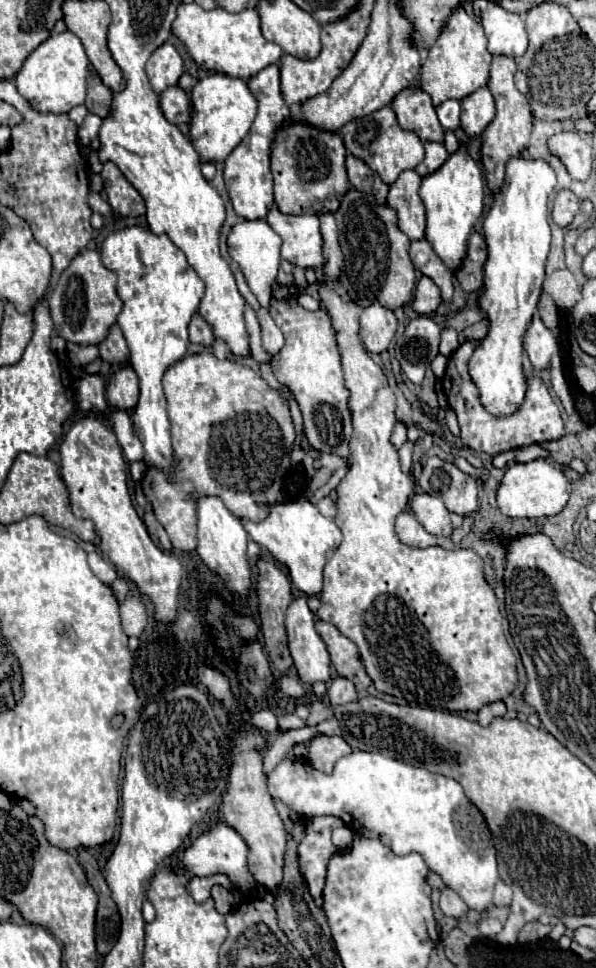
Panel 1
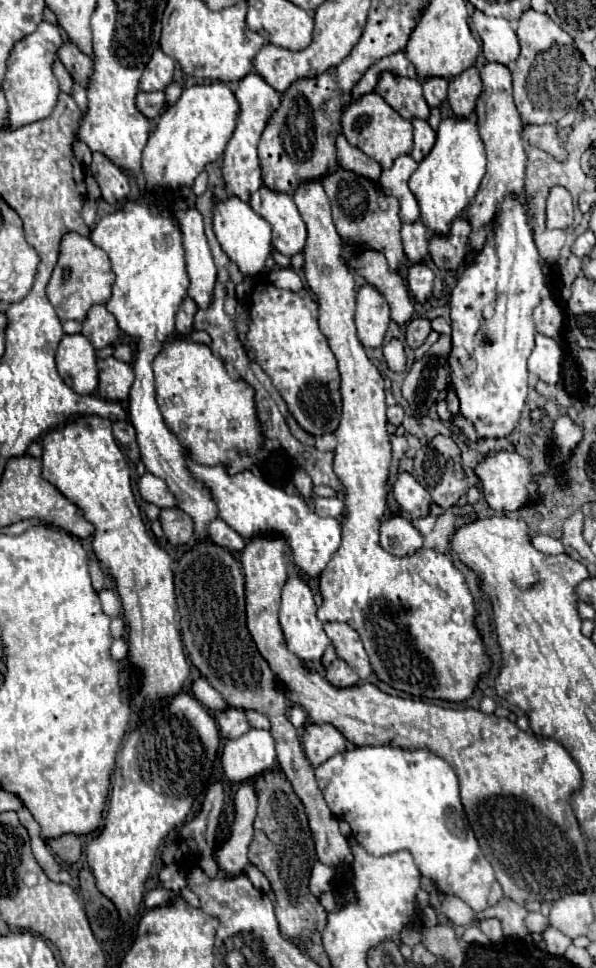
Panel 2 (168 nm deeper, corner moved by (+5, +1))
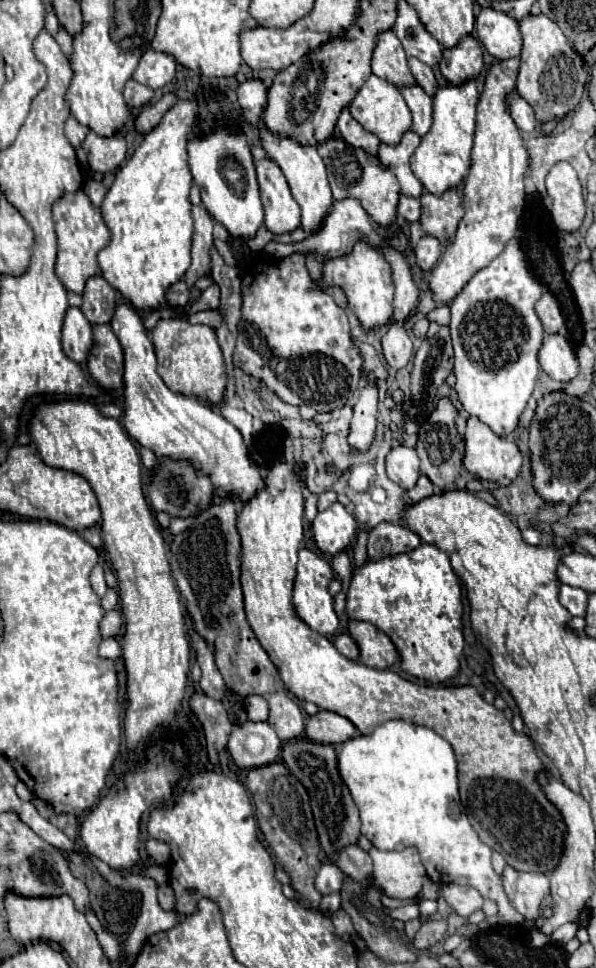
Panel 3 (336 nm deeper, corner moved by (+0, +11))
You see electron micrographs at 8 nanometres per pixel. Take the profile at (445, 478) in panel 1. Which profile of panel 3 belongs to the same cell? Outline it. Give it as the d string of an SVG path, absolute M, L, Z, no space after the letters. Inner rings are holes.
M443 396L435 402L433 412L419 428L419 440L417 440L415 450L421 460L421 472L425 476L429 476L433 486L439 486L441 490L445 490L447 486L451 486L455 482L455 478L459 476L459 470L463 466L461 460L463 460L463 448L465 448L465 442L463 442L465 422L467 420L457 412L451 398Z

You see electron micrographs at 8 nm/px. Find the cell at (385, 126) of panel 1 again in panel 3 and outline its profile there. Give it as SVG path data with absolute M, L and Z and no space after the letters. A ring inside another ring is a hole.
M371 74L369 80L361 86L361 90L357 92L357 96L351 100L349 104L351 116L369 132L373 132L375 136L379 136L381 142L395 146L399 144L403 132L407 132L411 128L411 110L407 108L401 92L387 80Z

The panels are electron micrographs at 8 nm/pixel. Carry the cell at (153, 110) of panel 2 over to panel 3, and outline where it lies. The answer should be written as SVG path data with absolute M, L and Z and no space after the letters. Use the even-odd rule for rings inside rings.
M127 80L123 96L125 96L127 106L137 110L137 108L141 108L141 106L145 106L145 104L151 102L153 90L147 88L147 86L143 86L143 84L139 84L139 82L135 82L135 80Z

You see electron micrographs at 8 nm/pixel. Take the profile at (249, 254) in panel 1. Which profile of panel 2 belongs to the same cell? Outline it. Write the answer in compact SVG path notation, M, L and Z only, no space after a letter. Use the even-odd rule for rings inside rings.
M226 198L224 202L216 202L214 232L226 256L240 268L244 276L244 282L236 286L238 298L248 298L254 284L254 276L264 270L266 258L272 254L272 226L240 198Z

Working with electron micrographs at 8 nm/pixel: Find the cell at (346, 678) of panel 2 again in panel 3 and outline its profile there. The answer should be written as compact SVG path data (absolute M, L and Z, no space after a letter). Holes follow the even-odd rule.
M337 634L335 640L333 640L333 644L335 644L335 648L337 648L343 656L353 658L353 660L359 658L359 648L357 648L355 640L351 638L351 634Z

